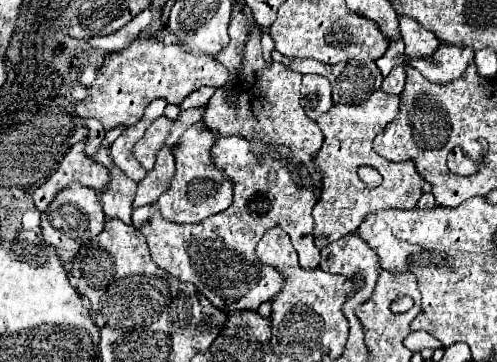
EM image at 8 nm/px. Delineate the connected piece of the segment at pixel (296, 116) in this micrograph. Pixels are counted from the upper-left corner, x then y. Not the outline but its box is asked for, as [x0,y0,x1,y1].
[204,28,322,186]

